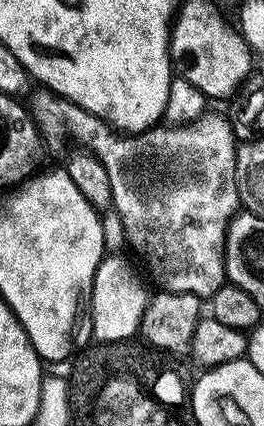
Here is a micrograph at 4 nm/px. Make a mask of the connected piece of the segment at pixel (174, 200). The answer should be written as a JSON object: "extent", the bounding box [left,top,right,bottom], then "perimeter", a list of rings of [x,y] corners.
{"extent":[28,87,243,299],"perimeter":[[[45,87],[37,91],[38,94],[35,92],[29,98],[28,112],[41,131],[43,142],[47,146],[62,145],[67,133],[82,144],[79,146],[85,152],[93,154],[104,165],[112,183],[112,209],[119,213],[127,234],[132,235],[135,251],[150,264],[150,273],[159,285],[157,288],[203,299],[215,297],[227,284],[226,233],[243,204],[236,175],[240,142],[234,135],[233,124],[210,111],[190,125],[175,125],[166,129],[155,127],[147,133],[123,136],[96,115],[66,101],[57,93]]]}

